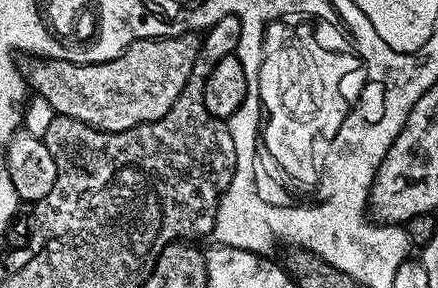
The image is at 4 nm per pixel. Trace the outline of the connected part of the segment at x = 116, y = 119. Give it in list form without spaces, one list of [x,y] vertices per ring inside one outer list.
[[[196,34],[136,40],[121,56],[101,64],[32,58],[22,71],[27,87],[46,98],[58,116],[86,122],[99,132],[121,132],[162,118],[174,106],[190,78],[200,42]]]

